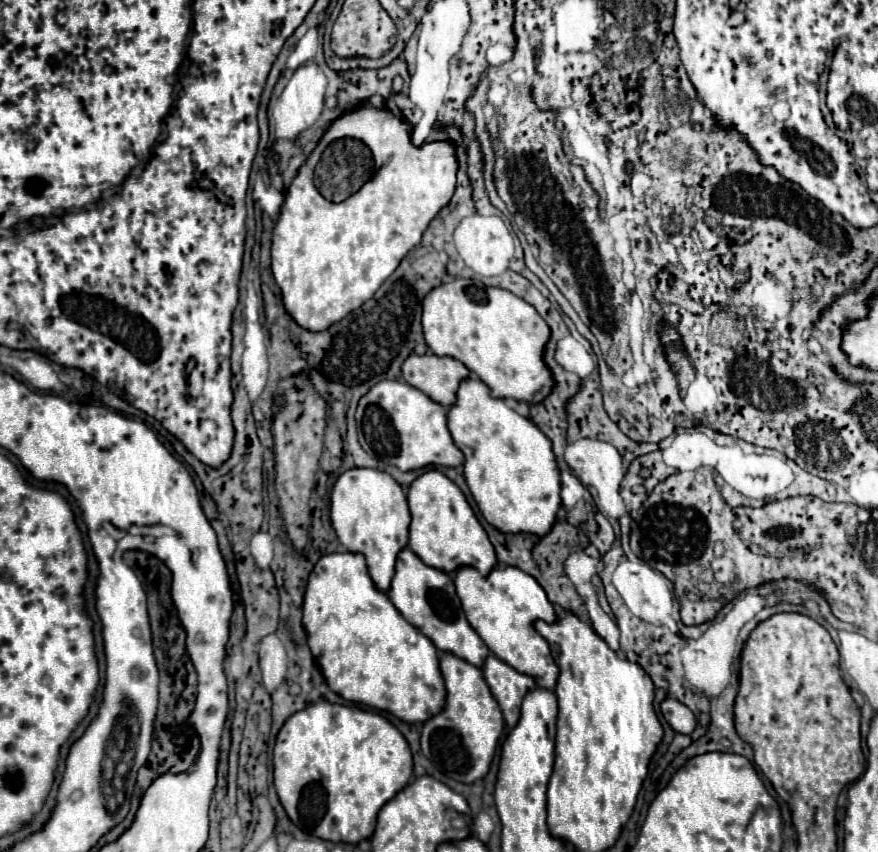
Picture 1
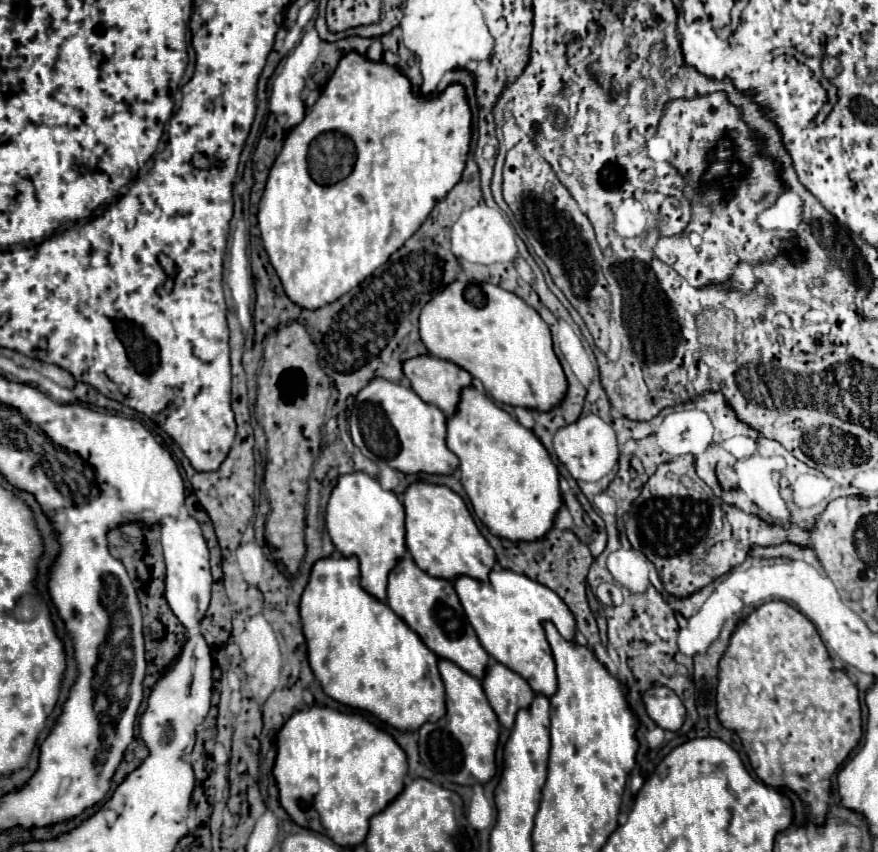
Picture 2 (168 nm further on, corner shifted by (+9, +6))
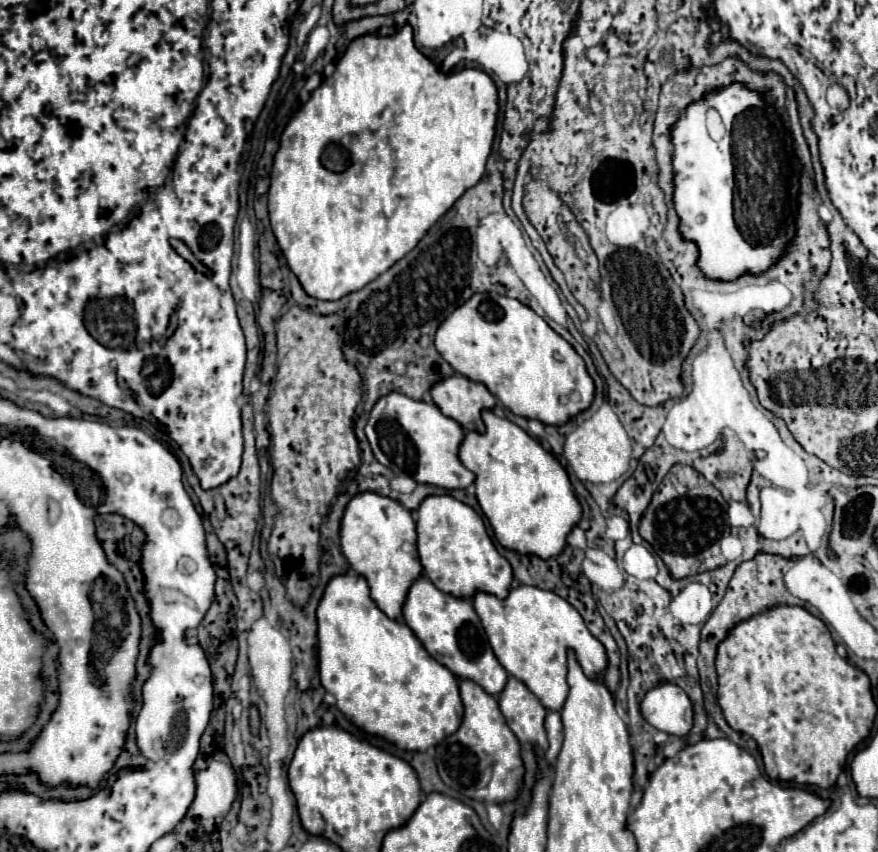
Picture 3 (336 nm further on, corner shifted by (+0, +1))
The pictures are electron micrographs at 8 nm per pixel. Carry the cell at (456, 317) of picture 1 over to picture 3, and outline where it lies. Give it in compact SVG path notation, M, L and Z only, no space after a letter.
M475 293L437 327L435 347L457 373L469 377L471 381L483 383L509 411L525 419L539 419L545 425L563 425L577 413L585 411L593 401L595 387L587 375L583 359L547 325L543 317L517 299Z

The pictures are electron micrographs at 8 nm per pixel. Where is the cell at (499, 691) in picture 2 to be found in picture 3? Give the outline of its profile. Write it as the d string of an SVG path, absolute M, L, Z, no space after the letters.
M509 677L505 689L499 693L499 707L501 707L501 713L503 713L509 729L515 733L515 737L521 743L531 743L537 749L547 747L547 735L545 735L545 727L543 727L547 709L539 703L539 699L535 699L535 695L527 689L527 685L523 681L519 681L515 677Z

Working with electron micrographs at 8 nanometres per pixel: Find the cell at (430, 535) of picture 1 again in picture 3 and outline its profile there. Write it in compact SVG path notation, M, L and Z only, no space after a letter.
M429 495L417 507L417 547L423 565L423 575L441 591L469 599L477 591L505 599L513 571L509 561L499 555L487 535L483 519L465 503L451 495Z

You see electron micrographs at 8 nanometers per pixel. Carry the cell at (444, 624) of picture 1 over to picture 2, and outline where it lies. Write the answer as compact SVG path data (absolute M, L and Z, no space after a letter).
M404 556L390 574L388 580L388 606L422 638L422 642L444 660L454 662L470 676L482 680L490 662L490 656L476 638L464 608L458 600L454 584L450 580L432 578L424 570L418 570L410 556Z

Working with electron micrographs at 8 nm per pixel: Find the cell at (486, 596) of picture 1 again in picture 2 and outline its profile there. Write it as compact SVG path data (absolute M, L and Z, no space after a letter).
M494 570L490 574L490 584L478 582L468 576L454 580L458 598L466 610L468 622L474 626L478 640L484 650L496 660L526 678L530 688L542 696L554 696L556 692L556 670L550 644L544 634L544 622L552 622L558 632L572 642L576 636L576 620L570 608L562 602L558 594L512 570Z

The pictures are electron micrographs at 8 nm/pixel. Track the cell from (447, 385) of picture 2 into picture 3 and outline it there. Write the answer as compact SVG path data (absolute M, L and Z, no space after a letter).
M459 373L437 381L431 387L431 399L443 415L455 419L465 431L485 431L481 421L483 409L495 407L495 397L485 385L475 383Z

